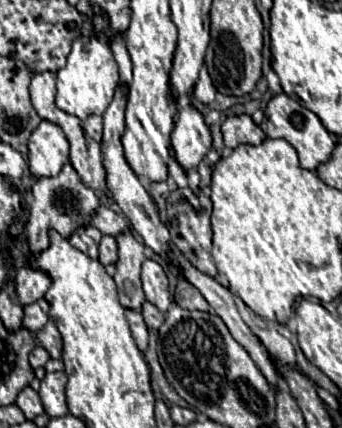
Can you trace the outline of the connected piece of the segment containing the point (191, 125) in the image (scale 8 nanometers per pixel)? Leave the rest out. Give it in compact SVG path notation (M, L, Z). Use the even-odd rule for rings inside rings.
M184 106L178 116L178 124L172 132L172 150L182 164L182 168L194 170L198 162L208 154L212 146L210 128L204 122L204 116L192 106Z

